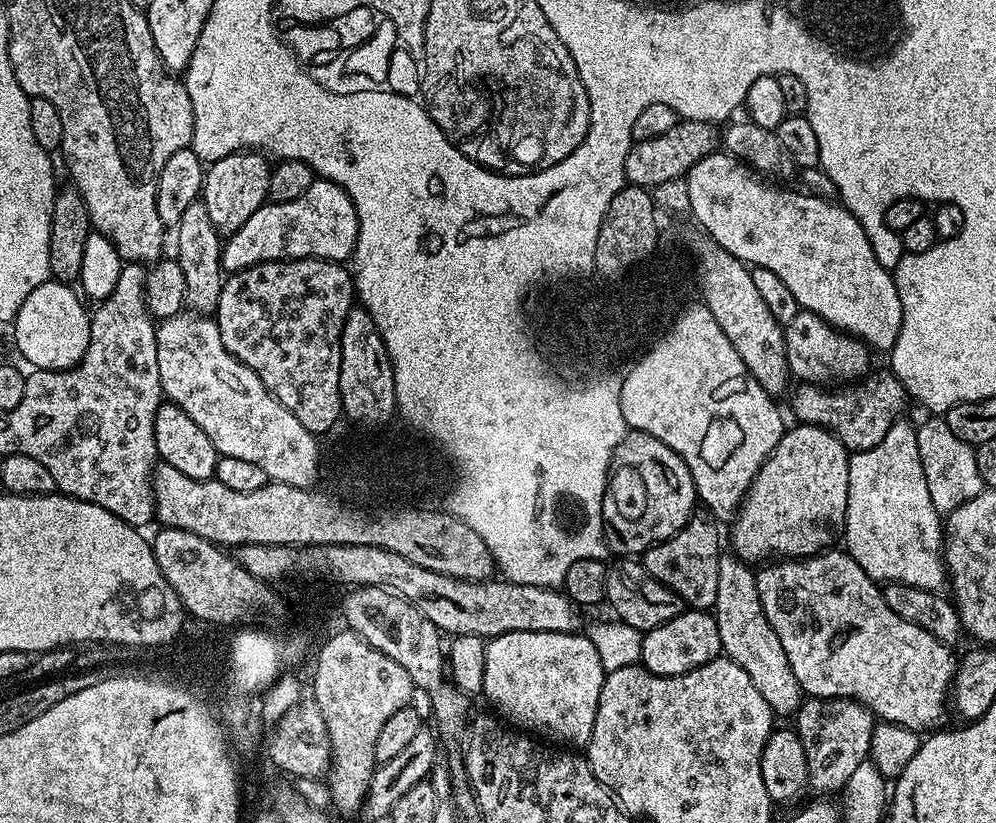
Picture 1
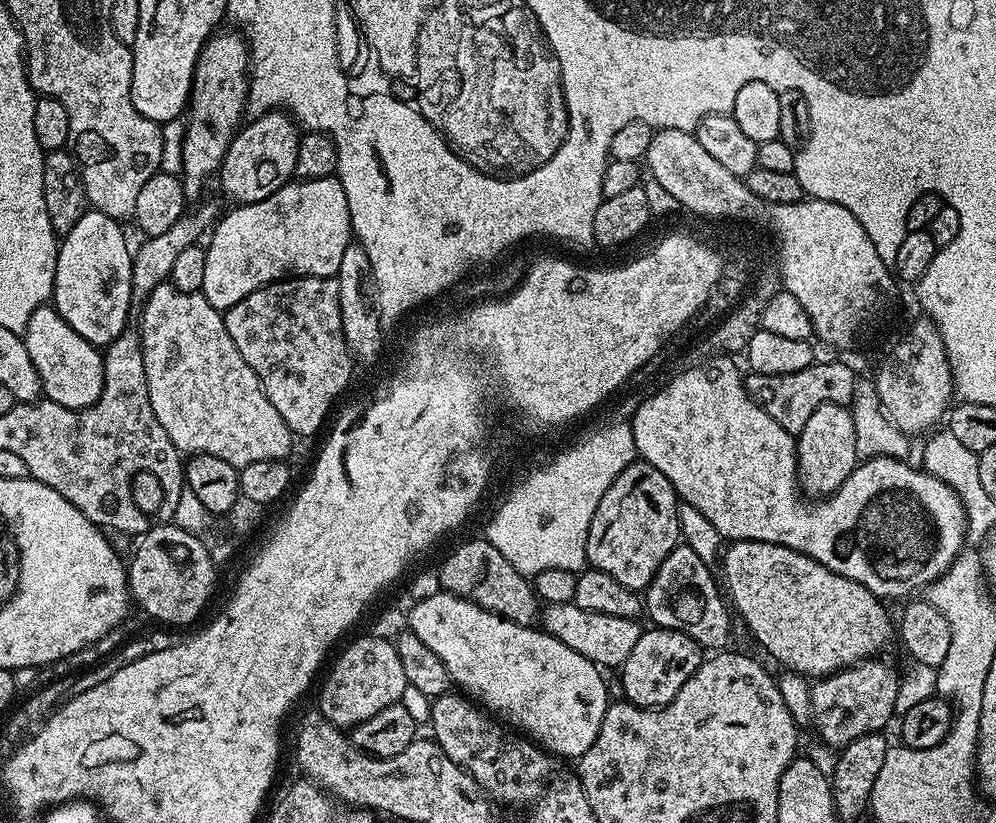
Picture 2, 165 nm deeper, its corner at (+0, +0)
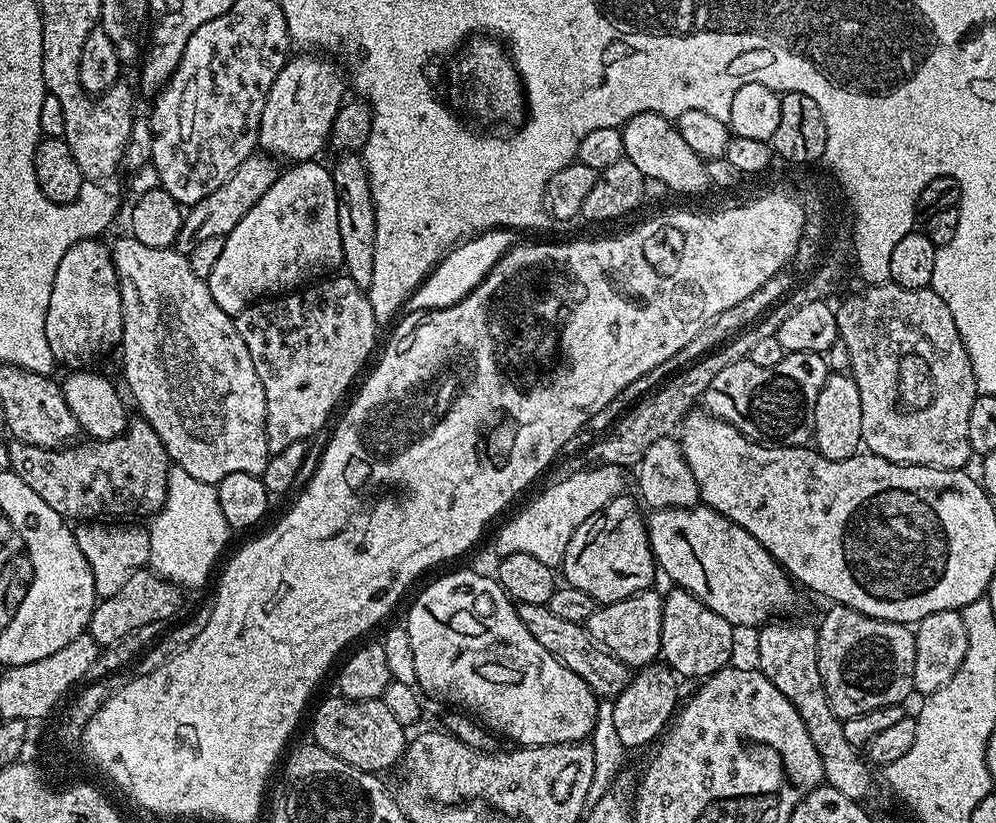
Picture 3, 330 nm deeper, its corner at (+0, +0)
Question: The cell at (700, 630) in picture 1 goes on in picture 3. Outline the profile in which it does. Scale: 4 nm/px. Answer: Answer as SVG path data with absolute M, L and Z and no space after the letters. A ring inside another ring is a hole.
M653 662L639 669L629 679L628 685L616 695L613 699L615 729L618 730L625 749L640 748L652 739L655 741L669 727L678 708L676 683L678 680L671 668L663 663Z

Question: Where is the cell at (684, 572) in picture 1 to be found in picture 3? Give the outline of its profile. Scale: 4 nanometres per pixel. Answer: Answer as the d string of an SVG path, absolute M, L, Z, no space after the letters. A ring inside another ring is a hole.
M669 587L667 596L663 597L662 606L662 642L660 656L663 663L671 668L677 677L700 676L707 678L718 670L729 667L732 660L732 632L734 626L722 618L722 614L714 614L710 606L706 606L694 594L684 588Z

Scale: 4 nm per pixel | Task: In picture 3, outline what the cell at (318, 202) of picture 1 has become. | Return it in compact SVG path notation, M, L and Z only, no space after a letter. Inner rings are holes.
M301 160L293 163L291 166L285 167L281 171L280 177L274 182L274 186L270 186L270 190L266 190L266 194L262 194L262 198L258 198L258 202L254 202L250 214L246 214L246 218L242 218L242 222L238 222L238 226L234 226L234 230L230 230L230 234L224 237L222 255L219 256L214 270L210 270L210 274L208 275L208 289L210 290L210 294L214 294L214 302L218 302L218 306L222 306L224 312L235 314L241 312L246 306L256 303L257 300L275 298L281 294L287 294L299 289L309 282L327 278L333 275L343 263L342 237L338 234L338 198L334 194L334 178L331 171L327 167L323 168L320 162L316 160Z

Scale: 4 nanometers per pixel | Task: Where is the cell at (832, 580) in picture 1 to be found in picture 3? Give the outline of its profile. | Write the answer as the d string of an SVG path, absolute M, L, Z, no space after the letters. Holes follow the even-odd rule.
M707 506L657 508L647 513L646 523L657 569L663 575L665 572L675 587L684 588L690 594L694 594L694 598L710 606L714 614L722 614L722 618L726 618L726 622L730 622L737 629L759 629L769 623L770 618L781 615L783 613L781 610L795 606L798 588L792 577L761 546L758 538L742 530L742 526L730 522L730 518L718 514Z

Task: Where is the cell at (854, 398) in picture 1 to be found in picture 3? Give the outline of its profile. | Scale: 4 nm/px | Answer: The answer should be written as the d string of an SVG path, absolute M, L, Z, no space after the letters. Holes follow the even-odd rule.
M786 352L778 366L754 366L750 359L734 362L715 375L713 382L702 397L703 411L711 416L732 424L749 440L762 444L785 444L791 448L799 448L805 443L806 425L812 419L812 411L818 402L818 394L822 386L826 386L830 369L823 355L818 352Z

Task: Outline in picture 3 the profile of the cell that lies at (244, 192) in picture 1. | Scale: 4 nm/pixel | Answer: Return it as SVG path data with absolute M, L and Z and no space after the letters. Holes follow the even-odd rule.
M324 54L296 55L285 62L282 70L278 70L278 78L274 78L270 94L266 94L258 137L259 147L267 155L281 161L288 160L284 162L316 160L319 157L319 152L328 144L334 114L338 114L345 99L346 76L340 73L334 61L327 60Z

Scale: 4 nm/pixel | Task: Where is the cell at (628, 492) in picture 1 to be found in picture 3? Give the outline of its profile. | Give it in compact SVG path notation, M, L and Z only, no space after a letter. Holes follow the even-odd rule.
M628 494L614 497L594 514L585 516L569 535L562 561L563 583L590 594L597 605L622 602L622 598L647 592L653 587L652 579L658 576L646 516L643 511L640 513L641 505L633 500Z

